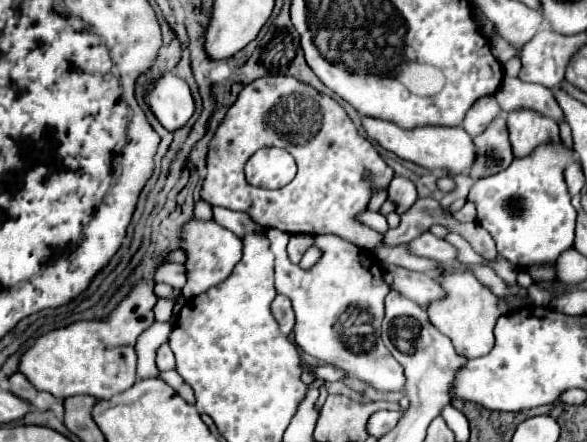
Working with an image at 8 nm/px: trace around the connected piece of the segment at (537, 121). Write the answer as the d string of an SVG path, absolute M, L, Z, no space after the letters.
M517 109L517 113L507 115L509 141L513 147L513 155L527 157L539 145L559 143L559 125L547 121L547 117L539 117L539 113L531 113L525 109Z

